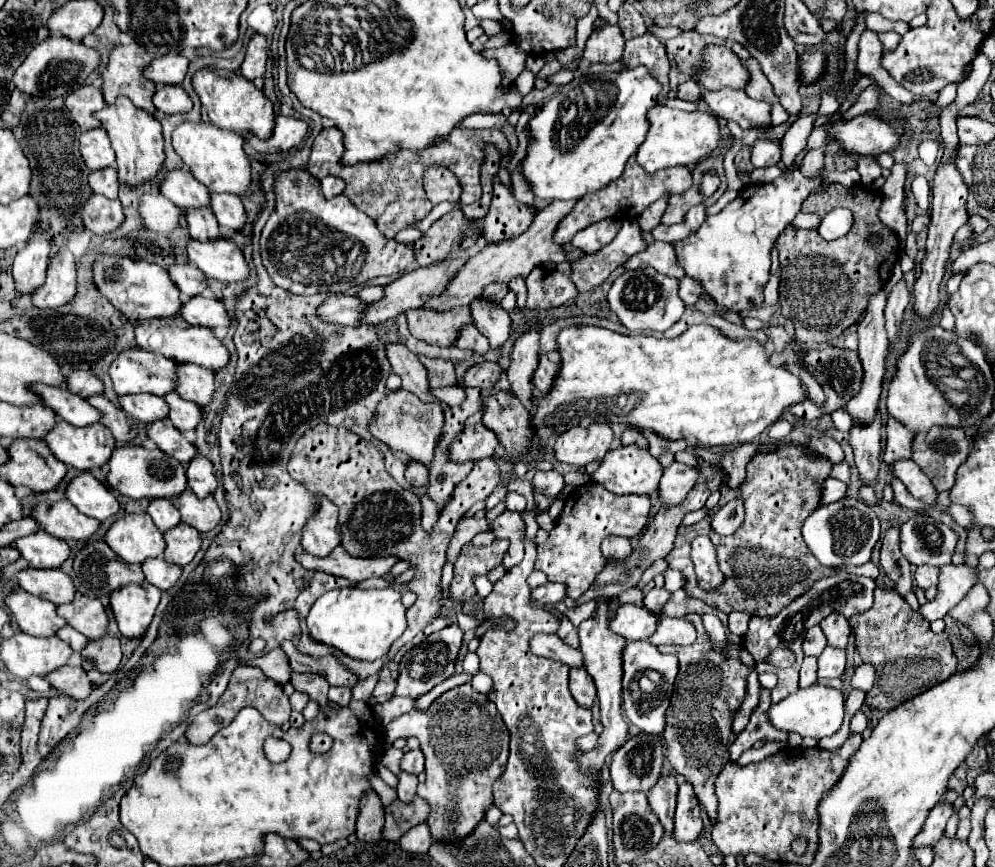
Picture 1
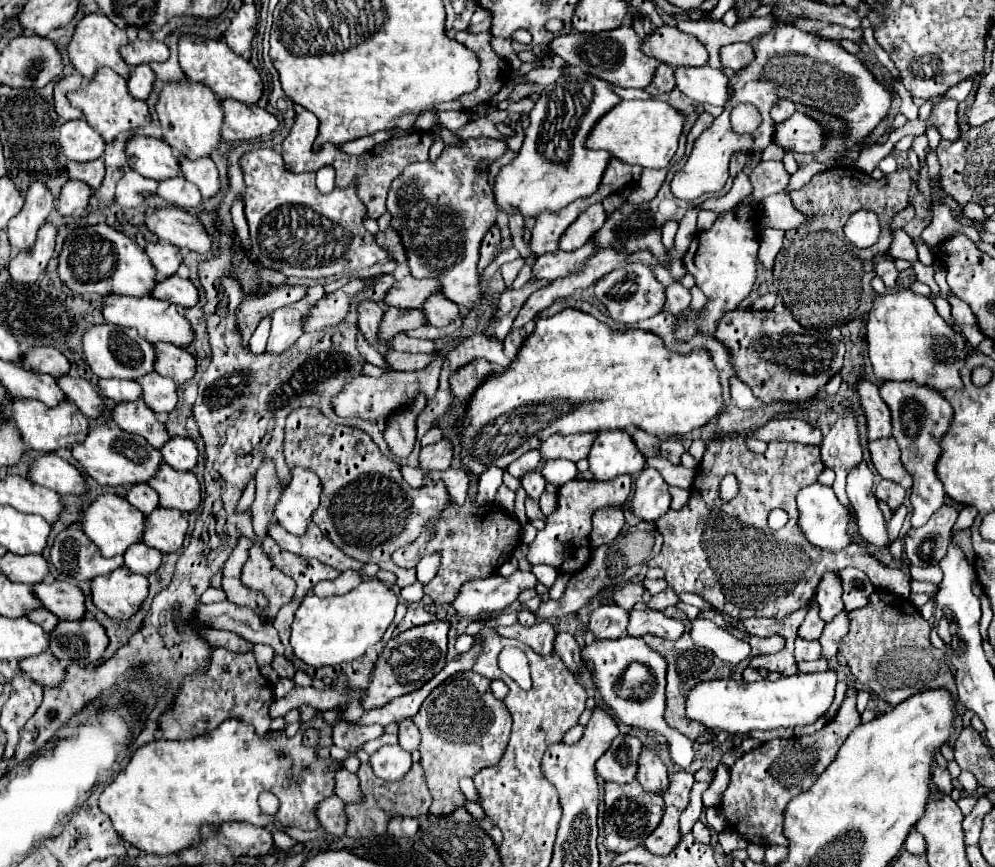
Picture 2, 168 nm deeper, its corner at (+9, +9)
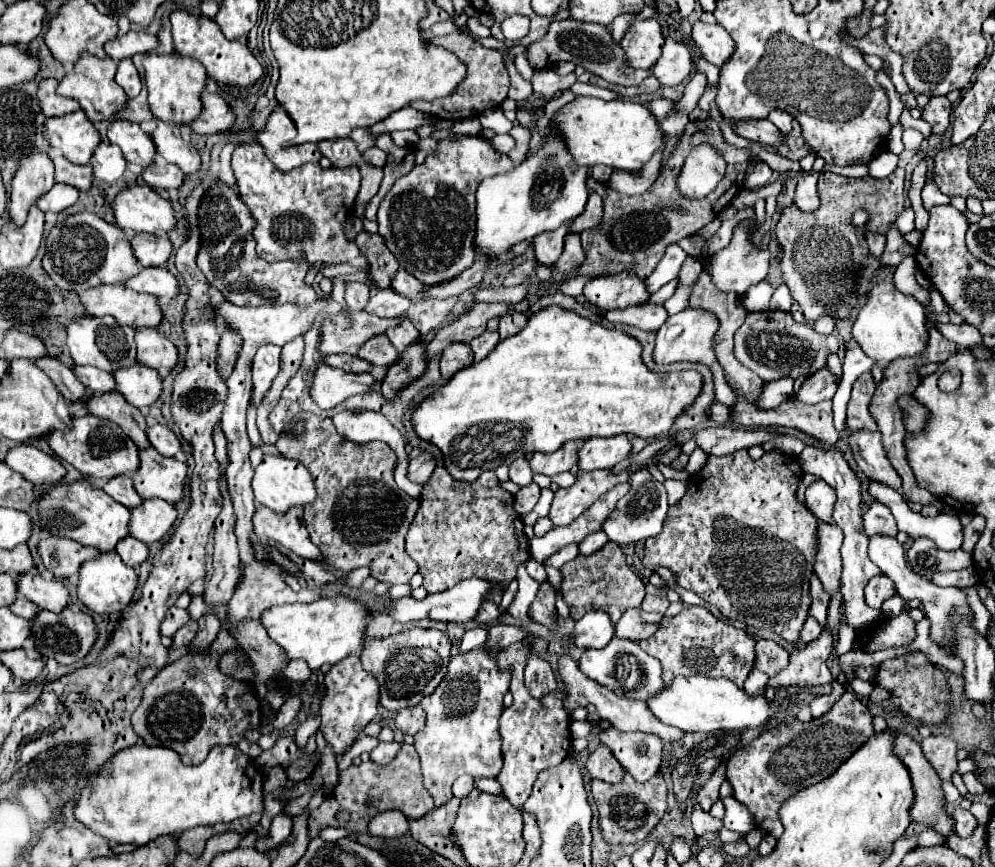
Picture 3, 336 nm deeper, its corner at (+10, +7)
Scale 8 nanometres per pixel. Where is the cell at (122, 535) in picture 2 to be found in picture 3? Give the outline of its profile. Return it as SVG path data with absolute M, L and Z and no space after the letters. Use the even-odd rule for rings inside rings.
M77 480L77 482L59 482L55 486L51 486L43 496L41 500L37 502L37 512L39 512L39 524L43 530L51 532L53 536L61 536L61 538L71 538L83 546L93 546L101 552L109 552L109 550L115 550L117 542L121 538L125 538L129 534L129 510L125 506L121 506L119 502L113 502L113 498L109 498L101 488L93 488L87 480Z

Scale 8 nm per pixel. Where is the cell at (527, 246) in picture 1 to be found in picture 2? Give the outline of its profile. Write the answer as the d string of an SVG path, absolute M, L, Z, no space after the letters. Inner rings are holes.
M406 276L390 288L384 302L388 306L396 306L396 308L422 308L424 302L436 292L442 292L442 286L438 280L434 280L434 278L418 280L414 276Z

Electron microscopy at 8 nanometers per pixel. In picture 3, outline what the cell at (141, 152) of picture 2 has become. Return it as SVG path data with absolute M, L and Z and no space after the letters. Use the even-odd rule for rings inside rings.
M113 120L107 128L107 138L117 144L129 164L141 164L143 168L155 162L155 146L147 132L139 124L129 120Z

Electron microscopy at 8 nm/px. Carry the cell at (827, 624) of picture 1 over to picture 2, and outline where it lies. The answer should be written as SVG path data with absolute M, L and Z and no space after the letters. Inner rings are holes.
M826 572L816 588L816 602L820 606L820 618L824 622L832 622L844 608L842 604L842 588L836 572Z

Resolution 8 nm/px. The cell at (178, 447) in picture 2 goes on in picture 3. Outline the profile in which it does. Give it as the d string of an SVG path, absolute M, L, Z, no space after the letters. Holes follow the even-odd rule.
M149 424L145 430L151 446L155 450L159 450L159 454L165 456L177 456L181 452L181 444L177 440L177 436L163 424Z

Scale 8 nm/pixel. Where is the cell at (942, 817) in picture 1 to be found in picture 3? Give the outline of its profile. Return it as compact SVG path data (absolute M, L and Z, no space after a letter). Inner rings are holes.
M929 736L921 742L921 750L927 756L927 760L937 770L939 778L951 778L951 774L957 770L957 744L955 740L947 736Z

